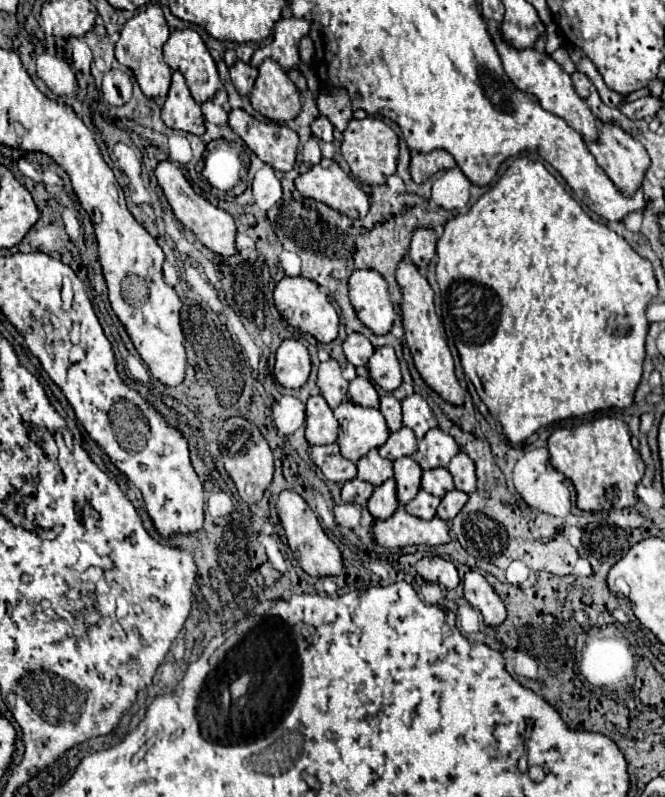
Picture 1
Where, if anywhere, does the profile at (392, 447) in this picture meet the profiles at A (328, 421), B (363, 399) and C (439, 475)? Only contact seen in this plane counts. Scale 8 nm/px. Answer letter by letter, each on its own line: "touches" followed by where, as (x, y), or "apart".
A: apart
B: apart
C: apart

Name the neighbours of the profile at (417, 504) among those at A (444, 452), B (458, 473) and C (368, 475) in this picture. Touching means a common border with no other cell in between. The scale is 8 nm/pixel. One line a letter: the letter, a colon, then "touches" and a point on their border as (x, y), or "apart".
A: apart
B: apart
C: apart

